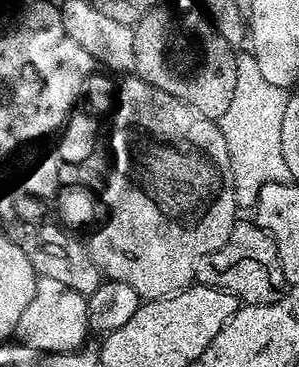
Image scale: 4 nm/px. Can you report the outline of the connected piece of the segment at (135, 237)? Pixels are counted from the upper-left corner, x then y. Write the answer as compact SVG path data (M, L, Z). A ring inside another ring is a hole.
M136 74L120 77L111 119L109 137L103 140L105 156L98 155L95 162L68 165L63 180L69 186L101 188L107 219L90 235L94 236L87 240L87 247L102 277L133 287L142 301L162 300L190 287L197 279L195 266L199 258L219 250L239 223L227 138L223 138L223 130L214 117L199 114L195 106L187 106L187 102L167 94L167 90L159 90L159 86L151 86L151 82Z

